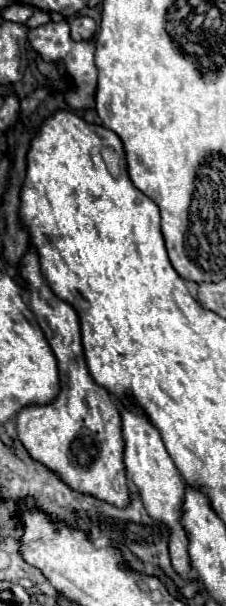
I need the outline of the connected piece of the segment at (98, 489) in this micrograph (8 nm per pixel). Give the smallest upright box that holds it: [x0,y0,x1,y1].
[17,247,129,505]

